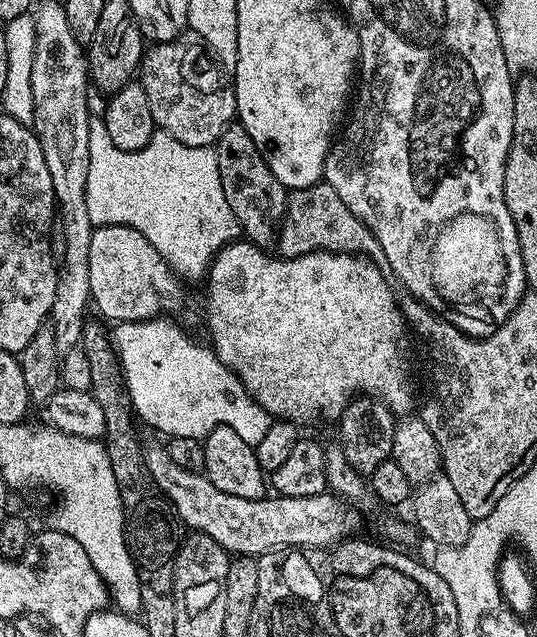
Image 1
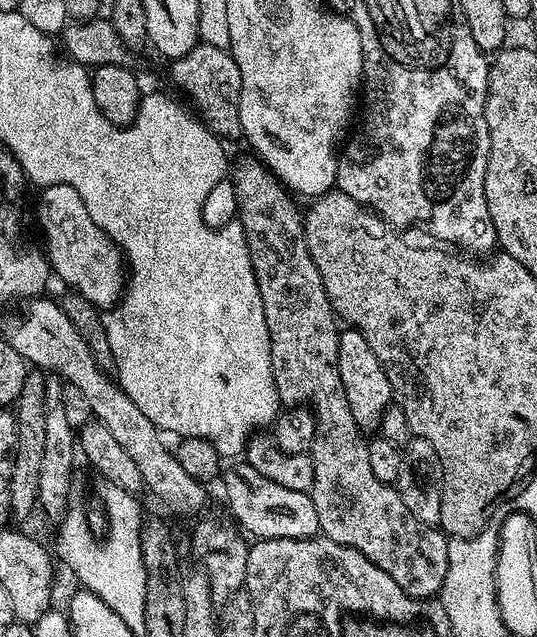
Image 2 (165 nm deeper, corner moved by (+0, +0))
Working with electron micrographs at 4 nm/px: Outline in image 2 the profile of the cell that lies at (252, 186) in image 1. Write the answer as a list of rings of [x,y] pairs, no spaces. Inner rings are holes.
[[[251,158],[252,160],[240,160],[231,165],[230,180],[232,176],[232,192],[236,195],[236,212],[244,237],[248,243],[250,250],[250,262],[254,270],[254,278],[256,285],[260,291],[262,298],[262,310],[266,318],[266,330],[270,338],[270,366],[274,374],[274,386],[278,390],[278,398],[281,405],[290,408],[299,408],[301,406],[310,406],[314,418],[316,419],[316,429],[314,430],[314,446],[311,450],[312,461],[314,462],[314,486],[311,490],[312,501],[314,502],[314,510],[318,510],[318,522],[320,523],[320,532],[327,540],[338,542],[342,546],[348,546],[354,550],[358,550],[370,562],[374,562],[374,566],[378,566],[382,570],[386,570],[386,574],[390,574],[390,578],[394,578],[394,582],[398,582],[398,586],[406,594],[416,597],[417,600],[426,600],[435,597],[440,591],[440,587],[444,585],[446,578],[446,570],[448,569],[448,546],[449,537],[440,531],[439,527],[423,524],[410,514],[410,510],[406,508],[402,498],[399,496],[397,489],[391,484],[383,484],[378,482],[378,478],[374,478],[374,474],[370,467],[370,450],[368,449],[368,440],[365,433],[361,432],[358,422],[354,422],[354,414],[350,410],[350,402],[346,402],[346,394],[342,390],[342,378],[338,370],[338,342],[340,341],[341,329],[336,328],[338,325],[338,317],[332,311],[332,303],[330,298],[326,298],[326,286],[322,286],[322,274],[318,274],[318,266],[314,266],[314,258],[310,258],[310,250],[304,241],[304,221],[302,219],[301,209],[296,209],[297,201],[293,195],[288,192],[283,184],[277,180],[276,175],[271,172],[265,165],[263,160],[259,158]]]

